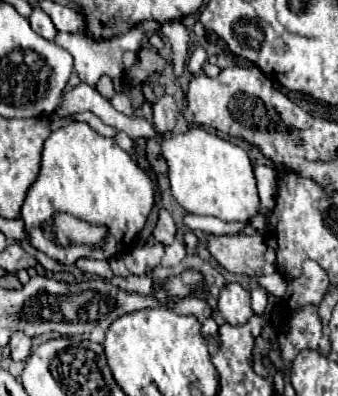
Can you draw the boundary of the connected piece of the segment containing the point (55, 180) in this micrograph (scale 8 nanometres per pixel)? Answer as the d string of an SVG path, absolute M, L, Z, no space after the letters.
M72 121L50 133L44 141L42 165L36 181L26 193L22 205L22 219L26 221L26 231L30 233L30 243L46 253L50 259L70 267L82 257L82 245L60 247L47 239L42 227L44 221L64 211L90 225L102 225L108 229L102 247L90 249L90 257L98 259L98 249L102 249L102 259L112 257L120 251L132 249L136 235L144 229L146 217L154 207L154 183L152 179L132 161L132 157L110 137L98 135L88 123Z

